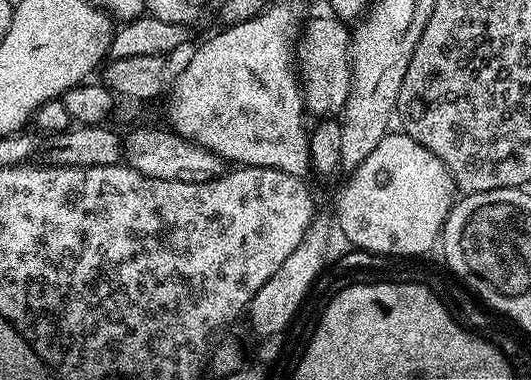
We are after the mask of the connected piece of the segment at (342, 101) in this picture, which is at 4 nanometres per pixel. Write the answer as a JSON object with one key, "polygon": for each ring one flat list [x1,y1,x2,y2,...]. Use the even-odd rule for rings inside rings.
{"polygon":[[311,17,305,23,296,43,296,69,300,75,305,109,311,115,338,116,346,109,346,101,350,98,350,35,352,30,341,18,325,17]]}

